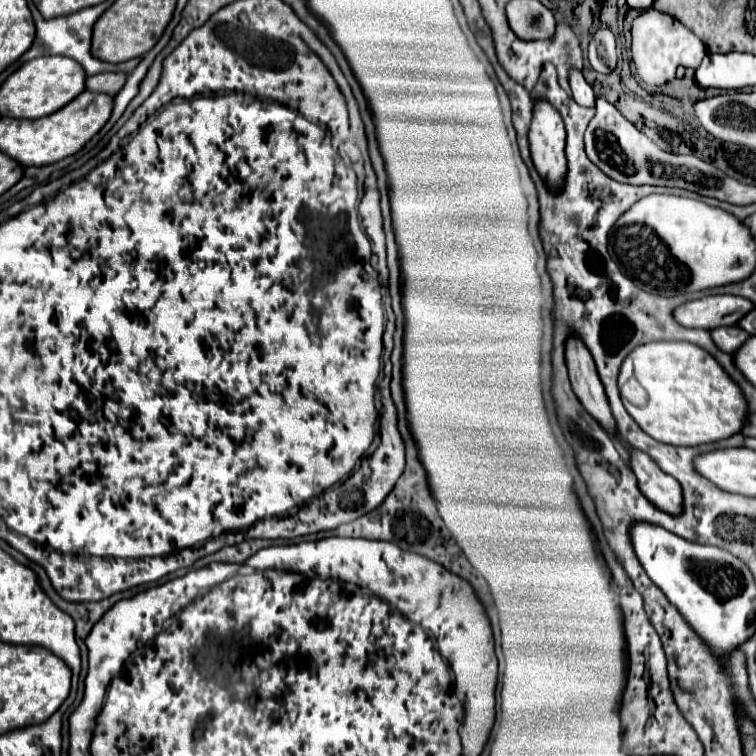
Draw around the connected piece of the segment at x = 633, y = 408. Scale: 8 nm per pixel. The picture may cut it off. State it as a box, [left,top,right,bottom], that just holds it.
[619,341,747,447]

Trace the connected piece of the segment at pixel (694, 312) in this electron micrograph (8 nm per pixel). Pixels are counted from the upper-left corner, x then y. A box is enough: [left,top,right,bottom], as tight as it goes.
[675,295,755,329]

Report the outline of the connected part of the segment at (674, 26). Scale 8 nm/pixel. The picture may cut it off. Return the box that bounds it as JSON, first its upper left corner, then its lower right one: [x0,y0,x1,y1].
[631,7,707,85]

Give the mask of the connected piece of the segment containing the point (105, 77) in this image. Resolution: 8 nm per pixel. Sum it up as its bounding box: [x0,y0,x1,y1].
[87,73,127,95]

